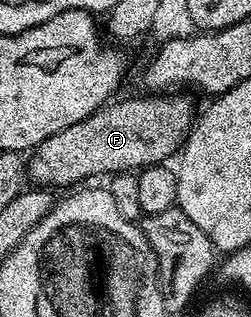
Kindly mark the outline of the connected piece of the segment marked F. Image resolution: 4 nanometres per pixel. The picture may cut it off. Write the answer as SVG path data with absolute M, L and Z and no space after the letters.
M140 93L137 99L124 99L121 103L109 102L94 112L90 117L78 121L78 125L70 125L70 129L62 129L62 133L54 133L46 137L31 152L26 163L26 175L33 184L44 189L57 189L92 181L95 175L111 176L121 171L135 172L137 169L155 167L175 156L184 146L188 132L192 130L194 111L192 103L184 93Z

